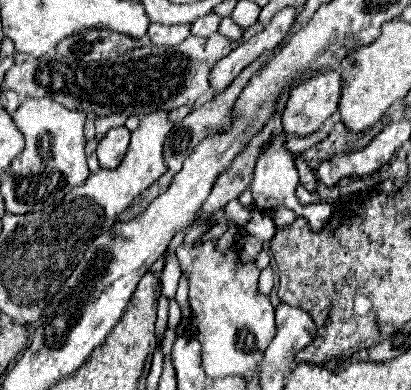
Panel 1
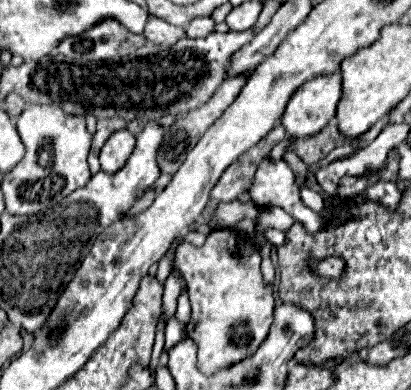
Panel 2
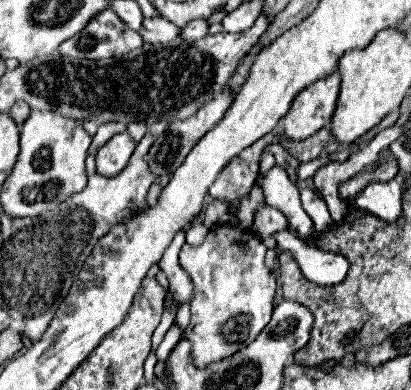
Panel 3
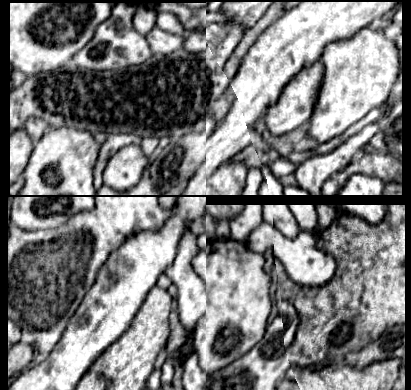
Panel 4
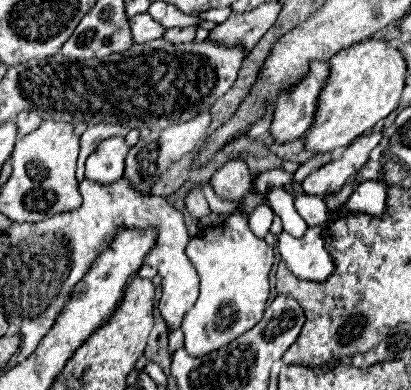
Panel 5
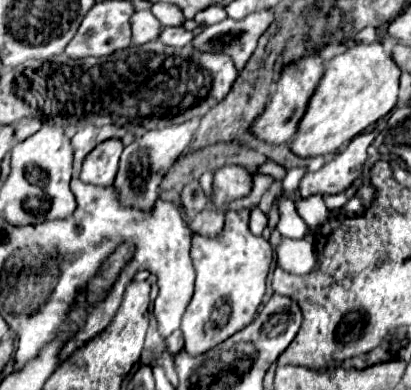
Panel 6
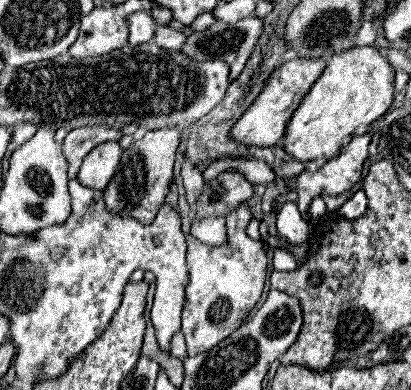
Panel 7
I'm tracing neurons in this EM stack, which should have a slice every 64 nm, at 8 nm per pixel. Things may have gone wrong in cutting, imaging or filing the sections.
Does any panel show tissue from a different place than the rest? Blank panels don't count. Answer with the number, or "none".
none

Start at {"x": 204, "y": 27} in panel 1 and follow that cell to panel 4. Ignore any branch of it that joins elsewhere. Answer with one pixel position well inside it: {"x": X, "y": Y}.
{"x": 196, "y": 43}

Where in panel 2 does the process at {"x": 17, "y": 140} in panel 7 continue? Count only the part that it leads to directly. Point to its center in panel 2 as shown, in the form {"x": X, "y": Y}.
{"x": 15, "y": 106}

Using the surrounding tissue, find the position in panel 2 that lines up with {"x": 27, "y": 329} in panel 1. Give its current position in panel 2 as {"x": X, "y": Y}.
{"x": 27, "y": 329}

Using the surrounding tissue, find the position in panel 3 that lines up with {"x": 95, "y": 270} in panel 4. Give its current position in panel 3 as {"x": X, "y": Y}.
{"x": 84, "y": 260}

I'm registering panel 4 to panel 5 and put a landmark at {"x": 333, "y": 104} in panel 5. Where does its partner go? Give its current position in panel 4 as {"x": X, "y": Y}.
{"x": 321, "y": 97}

